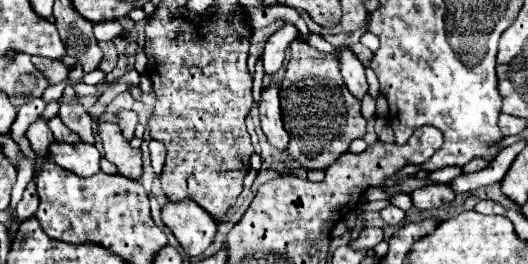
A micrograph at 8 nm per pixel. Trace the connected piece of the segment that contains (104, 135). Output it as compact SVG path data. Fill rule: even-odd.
M100 123L98 135L102 139L104 157L116 165L118 173L128 179L140 179L142 175L142 151L132 149L122 137L120 127L114 123Z

